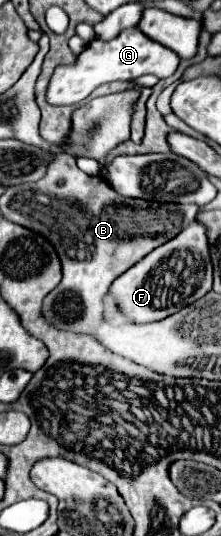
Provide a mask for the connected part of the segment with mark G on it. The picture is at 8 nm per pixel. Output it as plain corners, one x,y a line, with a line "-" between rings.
137,27
125,29
125,31
121,31
121,35
117,35
109,43
91,41
85,47
85,51
77,55
75,65
57,67
53,77
51,77
49,89
47,89
47,101
51,105
73,105
73,103
79,103
81,99
85,99
101,83
129,81
129,79
135,79
135,77
141,77
141,75
147,75
147,73
151,73
159,79
165,79
165,77
175,73
179,61
181,59
173,51
151,41

